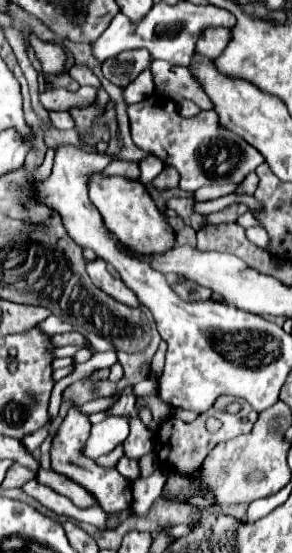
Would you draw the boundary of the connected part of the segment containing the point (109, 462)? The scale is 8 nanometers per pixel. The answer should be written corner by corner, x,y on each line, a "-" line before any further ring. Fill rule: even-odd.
117,446
117,448
115,448
115,450
111,450
107,456
101,456
101,458
97,458
95,462
97,462
99,466
109,466
109,468
115,468
121,456
123,456
123,448
121,448
121,446

